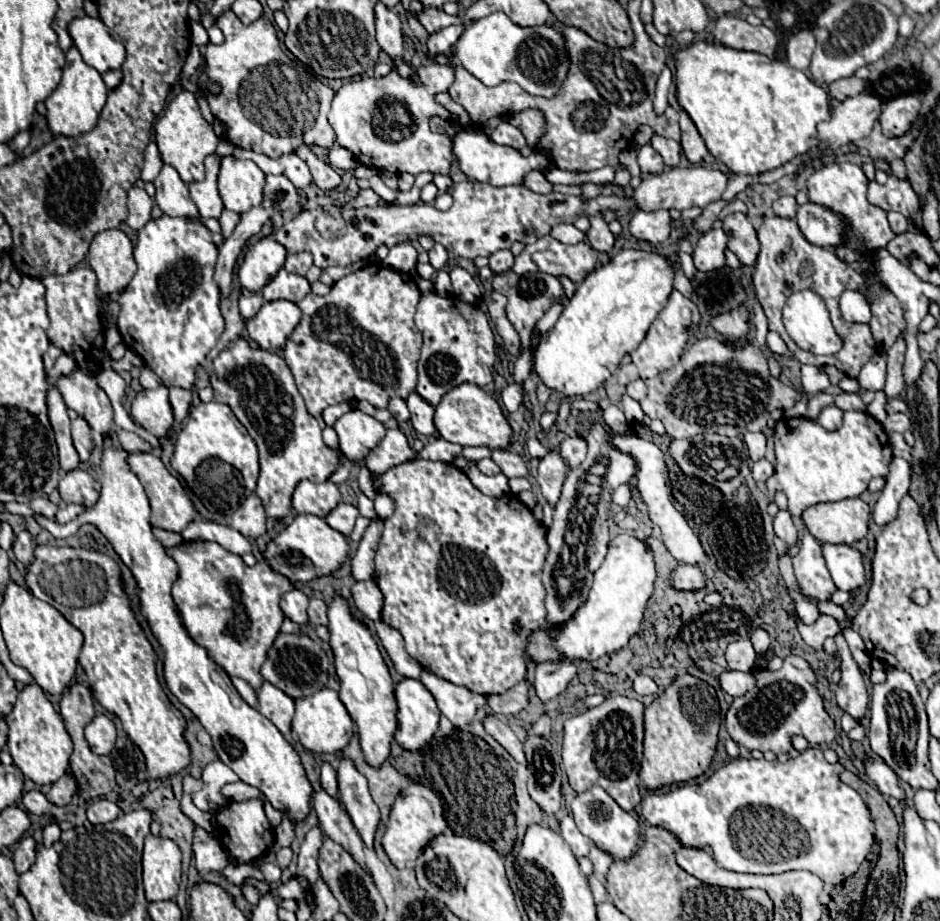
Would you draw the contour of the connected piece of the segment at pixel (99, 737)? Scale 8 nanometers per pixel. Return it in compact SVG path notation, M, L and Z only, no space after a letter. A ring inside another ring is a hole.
M96 715L86 725L86 741L90 743L90 749L94 753L108 755L114 749L117 739L117 730L114 723L106 715Z

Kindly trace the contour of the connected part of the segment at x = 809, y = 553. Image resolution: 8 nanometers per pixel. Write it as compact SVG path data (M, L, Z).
M806 531L800 551L792 557L794 573L802 595L816 601L830 601L830 595L838 589L824 563L820 543Z

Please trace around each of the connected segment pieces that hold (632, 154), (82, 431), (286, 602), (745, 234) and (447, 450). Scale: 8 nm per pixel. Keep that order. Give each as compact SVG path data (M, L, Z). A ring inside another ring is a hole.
M626 149L626 151L622 151L622 155L620 155L620 163L622 163L632 175L640 177L640 167L638 167L638 163L636 163L636 151L634 151L634 149Z
M76 417L72 421L72 439L74 439L74 447L80 455L80 459L88 461L92 447L94 447L94 441L92 441L92 429L82 417Z
M292 589L292 591L284 593L282 599L280 599L280 607L282 607L284 615L290 617L292 621L296 621L296 623L308 621L308 615L306 615L308 597L300 589Z
M732 213L724 219L724 229L732 235L728 249L740 259L742 265L754 267L758 253L760 253L760 241L756 235L756 229L750 225L744 213Z
M432 439L420 453L416 453L416 459L430 459L430 461L444 461L450 463L454 459L454 455L458 455L462 451L460 445L450 443L446 439Z

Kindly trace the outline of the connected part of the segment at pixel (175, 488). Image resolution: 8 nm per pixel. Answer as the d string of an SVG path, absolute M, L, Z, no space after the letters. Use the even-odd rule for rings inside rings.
M132 453L128 457L128 463L132 467L132 471L136 471L140 483L144 485L148 497L150 497L150 507L152 507L152 525L166 529L166 531L176 531L182 533L186 529L186 525L194 519L200 517L200 513L196 511L190 495L186 493L186 489L182 487L182 483L170 475L170 471L164 467L164 463L160 461L160 457L152 455L152 453Z

